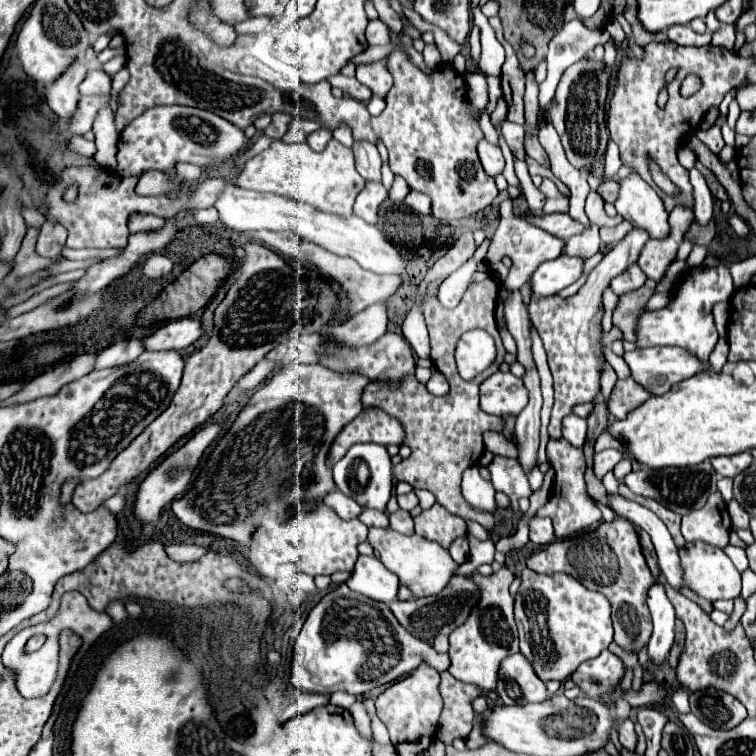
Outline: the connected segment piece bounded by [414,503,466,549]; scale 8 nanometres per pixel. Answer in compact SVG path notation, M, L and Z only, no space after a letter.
M434 503L430 509L422 511L418 517L414 517L416 523L416 533L442 543L442 547L450 547L450 543L460 537L466 535L466 523L462 517L448 513L442 505Z

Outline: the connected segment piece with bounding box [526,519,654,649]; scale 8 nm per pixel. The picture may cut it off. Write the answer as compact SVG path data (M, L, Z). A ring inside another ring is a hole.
M614 519L612 523L602 523L590 533L554 541L532 555L526 565L536 573L550 575L562 571L574 575L588 589L604 593L612 603L612 615L616 619L614 641L624 649L634 649L634 625L638 625L638 615L644 615L646 591L652 585L650 581L654 577L644 561L632 523L628 523L626 519Z

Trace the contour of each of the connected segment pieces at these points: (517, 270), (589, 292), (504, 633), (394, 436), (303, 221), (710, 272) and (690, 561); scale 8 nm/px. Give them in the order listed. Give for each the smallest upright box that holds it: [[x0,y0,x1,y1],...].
[[486,201,566,289],[528,229,648,439],[450,567,518,691],[326,409,404,467],[214,185,404,275],[638,265,734,361],[678,541,740,601]]

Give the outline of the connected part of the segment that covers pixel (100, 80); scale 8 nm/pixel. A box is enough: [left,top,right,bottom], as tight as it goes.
[80,69,112,95]

